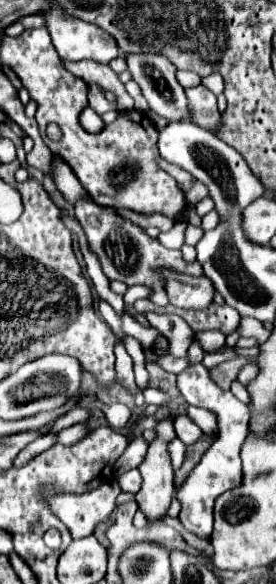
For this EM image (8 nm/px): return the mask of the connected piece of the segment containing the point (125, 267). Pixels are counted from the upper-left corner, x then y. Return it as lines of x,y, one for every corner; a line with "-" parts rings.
78,199
74,203
74,215
80,221
90,249
100,257
102,269
108,271
110,279
122,281
126,285
148,285
148,287
164,287
164,277
160,269
174,269
174,271
188,271
188,273
202,273
200,263
184,263
180,251
172,251
160,245
158,239
146,235
144,229
134,225
132,221
120,217
110,207
100,207
92,199

